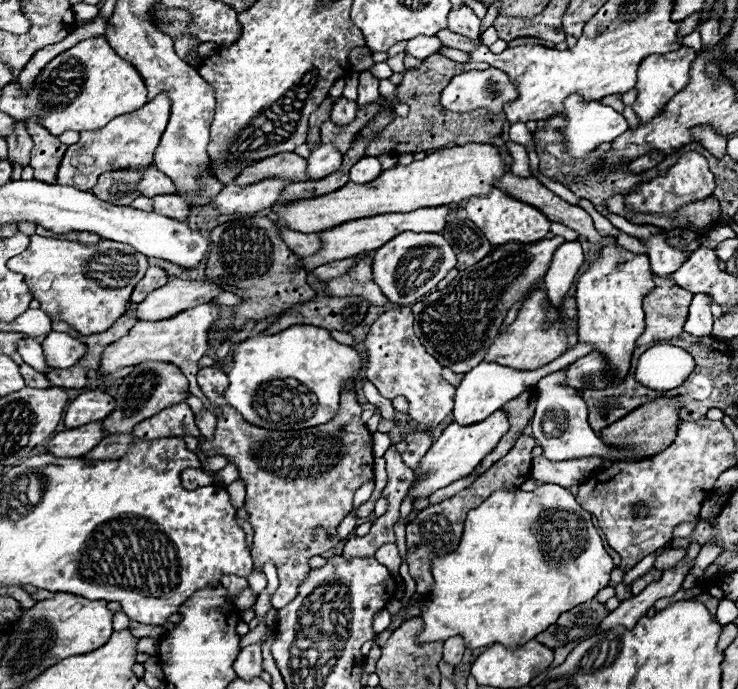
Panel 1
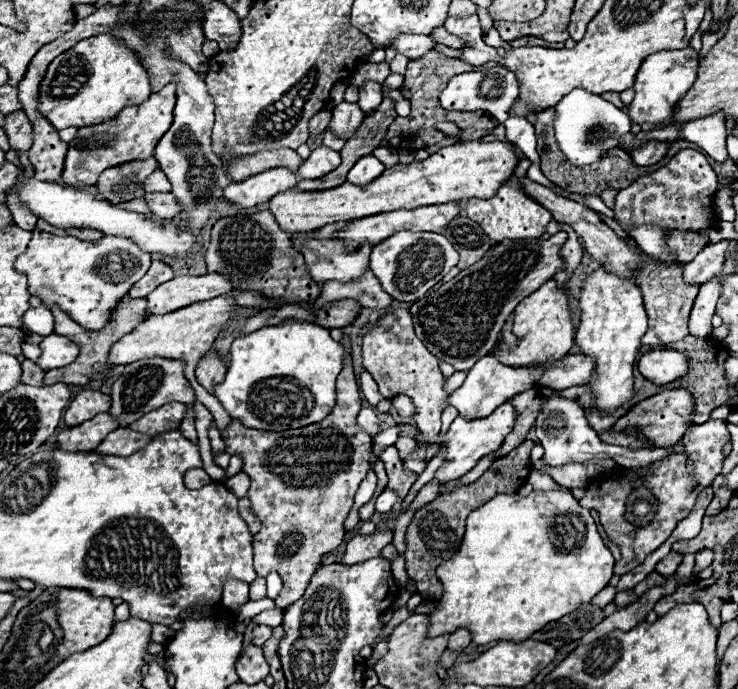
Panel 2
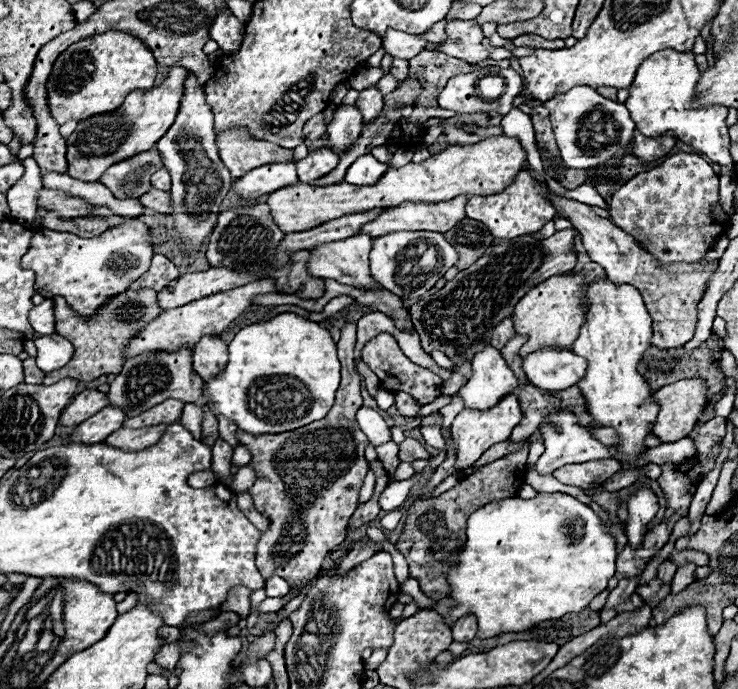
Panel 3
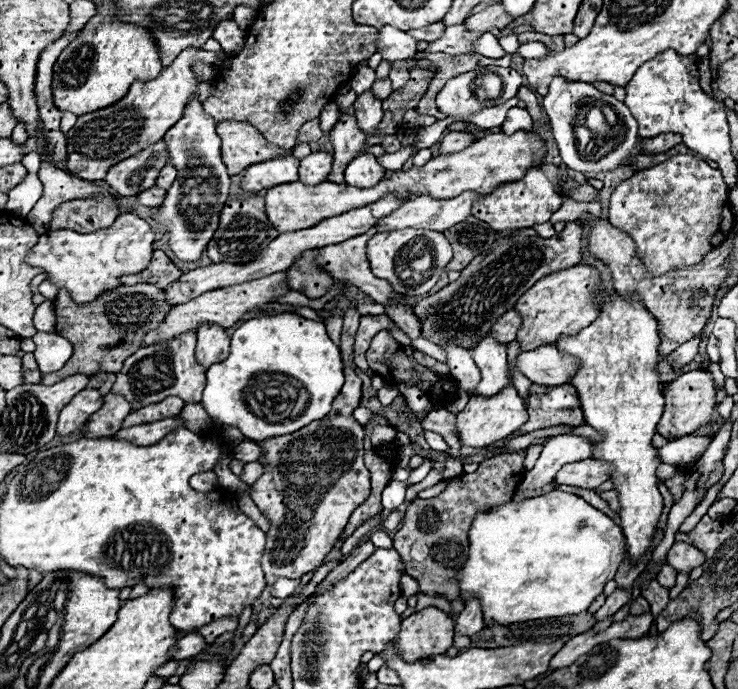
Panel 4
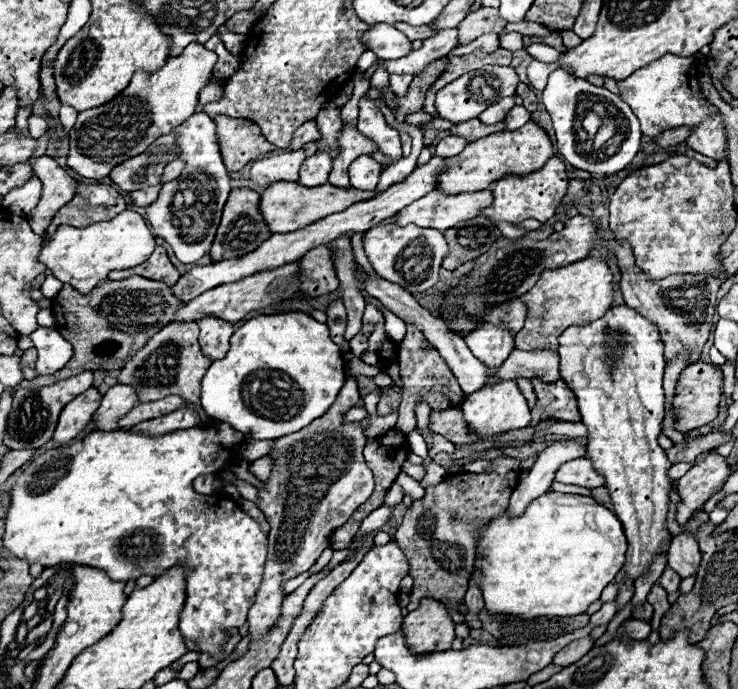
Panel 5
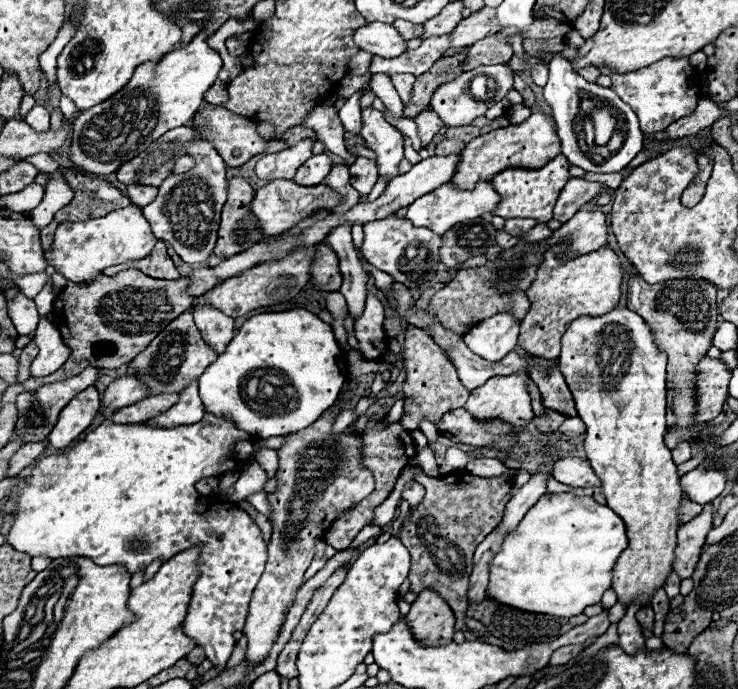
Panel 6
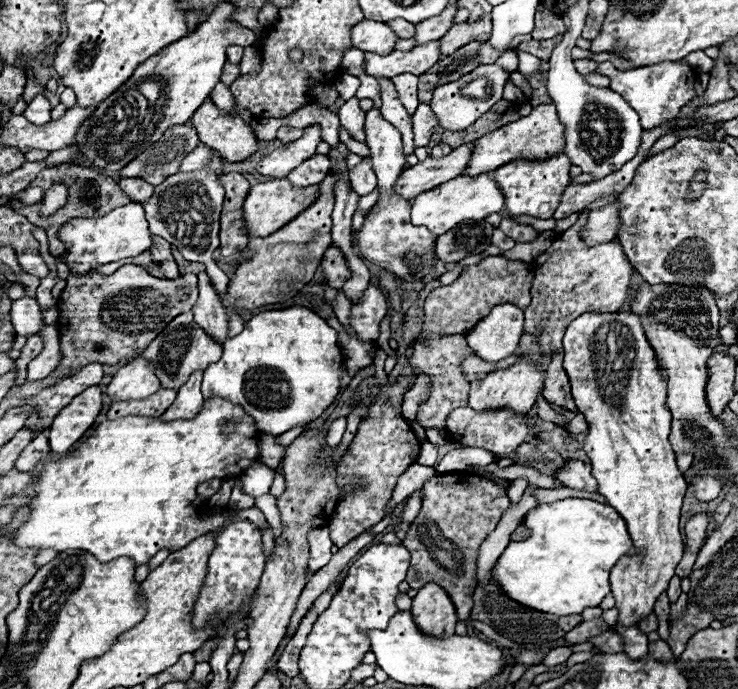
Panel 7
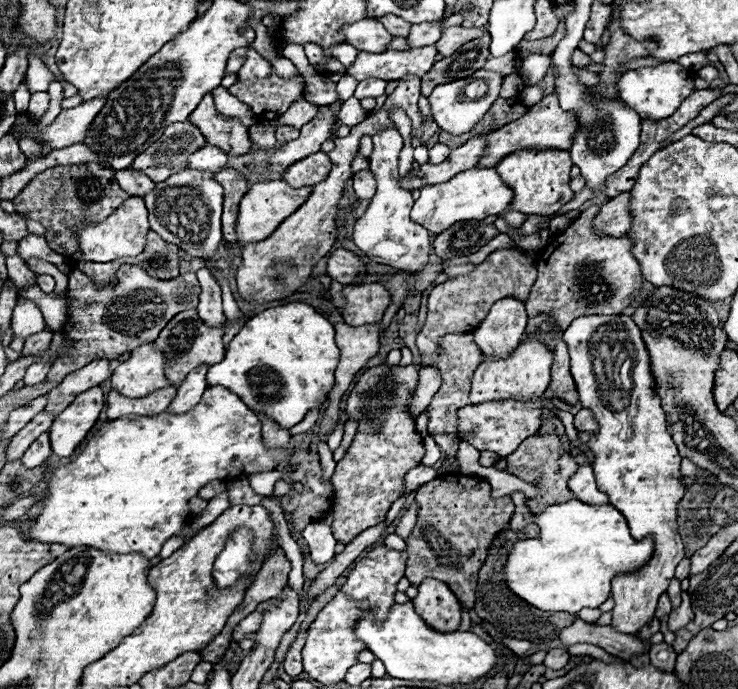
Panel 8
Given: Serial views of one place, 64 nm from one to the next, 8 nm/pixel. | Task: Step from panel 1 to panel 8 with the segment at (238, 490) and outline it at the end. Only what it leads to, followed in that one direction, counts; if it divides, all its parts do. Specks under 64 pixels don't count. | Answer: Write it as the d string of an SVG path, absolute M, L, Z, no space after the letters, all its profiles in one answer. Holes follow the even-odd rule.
M260 416L262 420L262 440L268 448L286 448L288 446L288 430L282 430L278 428L270 418L264 418Z

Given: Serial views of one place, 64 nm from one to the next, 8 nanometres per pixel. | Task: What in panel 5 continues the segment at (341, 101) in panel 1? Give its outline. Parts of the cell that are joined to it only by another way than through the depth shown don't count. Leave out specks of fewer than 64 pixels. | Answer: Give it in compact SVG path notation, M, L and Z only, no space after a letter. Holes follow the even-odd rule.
M344 124L338 136L338 148L340 152L334 156L332 162L332 172L328 176L328 182L332 182L332 186L340 186L340 188L350 188L348 182L348 166L352 160L356 160L362 154L370 154L376 152L376 144L372 140L368 140L364 134L360 134L354 126Z

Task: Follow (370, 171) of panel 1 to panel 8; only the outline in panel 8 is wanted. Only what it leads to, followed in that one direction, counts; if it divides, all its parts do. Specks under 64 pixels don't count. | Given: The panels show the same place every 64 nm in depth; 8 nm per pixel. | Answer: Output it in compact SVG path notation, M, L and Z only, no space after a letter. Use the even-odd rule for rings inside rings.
M370 170L354 172L352 182L354 182L356 198L372 198L374 196L374 192L376 192L376 180L374 180L374 174Z

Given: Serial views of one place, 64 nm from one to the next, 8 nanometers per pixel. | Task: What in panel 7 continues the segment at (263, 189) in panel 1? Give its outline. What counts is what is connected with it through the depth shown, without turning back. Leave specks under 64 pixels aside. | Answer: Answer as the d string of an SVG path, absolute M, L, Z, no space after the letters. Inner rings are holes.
M310 126L310 128L306 128L302 138L298 138L292 144L284 144L282 148L278 148L272 154L268 154L266 158L262 158L258 164L258 172L262 176L286 178L292 172L292 168L296 168L300 162L304 162L316 154L318 142L322 142L320 128Z

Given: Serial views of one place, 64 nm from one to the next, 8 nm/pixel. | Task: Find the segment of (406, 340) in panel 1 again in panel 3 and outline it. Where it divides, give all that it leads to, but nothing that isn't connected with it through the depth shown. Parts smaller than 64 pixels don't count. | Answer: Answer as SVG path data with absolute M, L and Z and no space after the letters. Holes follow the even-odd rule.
M382 332L382 334L374 336L372 340L368 340L368 342L364 344L364 348L362 348L362 360L364 360L364 362L368 364L368 368L378 376L380 388L386 390L386 392L406 392L406 394L414 396L420 406L426 406L426 404L434 402L434 400L442 394L442 392L440 392L442 378L440 378L438 374L430 372L428 368L414 364L410 358L406 358L392 334ZM420 424L420 432L422 432L422 438L426 440L426 444L430 444L434 448L442 448L444 446L444 440L442 440L440 426L438 424L432 424L432 426Z

